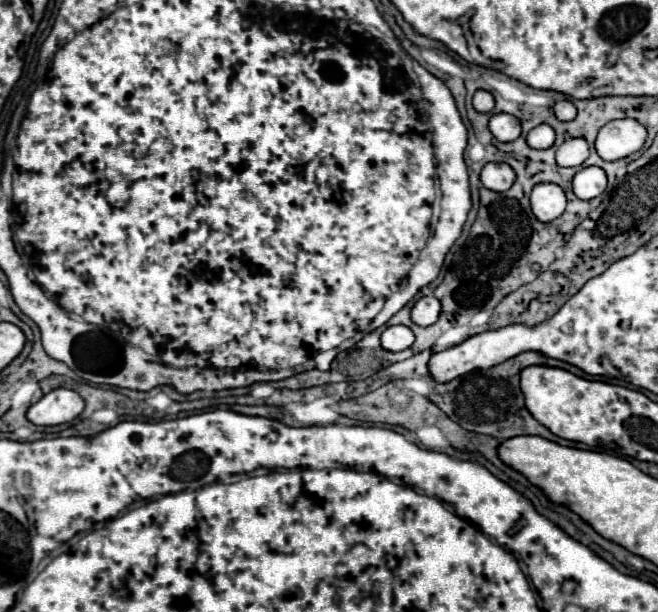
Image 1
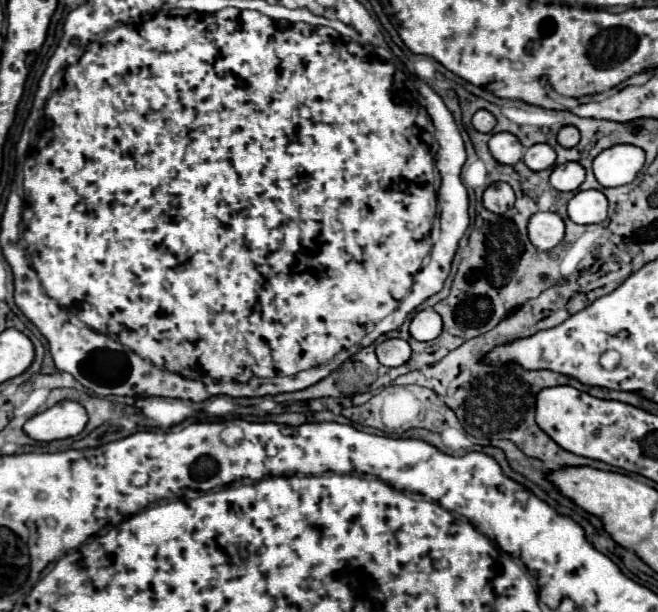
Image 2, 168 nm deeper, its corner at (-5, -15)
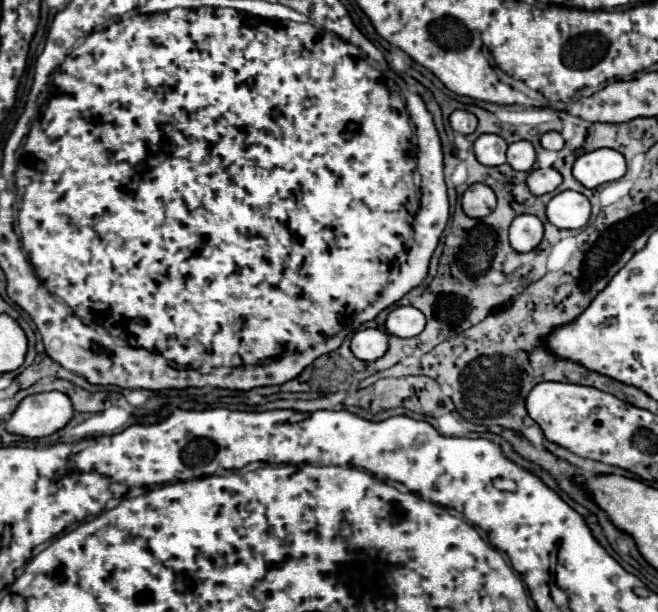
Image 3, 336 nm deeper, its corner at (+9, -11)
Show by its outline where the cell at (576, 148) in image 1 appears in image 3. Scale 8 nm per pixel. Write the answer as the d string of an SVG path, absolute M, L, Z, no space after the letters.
M548 167L548 169L534 169L526 181L528 189L534 193L534 195L544 195L544 193L552 193L558 185L562 183L562 175L554 169L554 167Z

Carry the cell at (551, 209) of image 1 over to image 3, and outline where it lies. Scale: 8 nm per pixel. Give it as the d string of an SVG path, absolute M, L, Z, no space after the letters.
M518 215L510 225L510 245L518 253L528 253L542 241L542 233L542 221L536 215Z

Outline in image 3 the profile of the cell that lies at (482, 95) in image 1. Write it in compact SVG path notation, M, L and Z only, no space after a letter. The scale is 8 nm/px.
M454 111L452 115L450 115L450 125L452 125L452 129L454 131L458 131L458 133L462 133L462 135L468 135L468 133L472 133L474 129L476 129L476 123L478 123L478 119L476 119L476 115L472 115L470 111Z

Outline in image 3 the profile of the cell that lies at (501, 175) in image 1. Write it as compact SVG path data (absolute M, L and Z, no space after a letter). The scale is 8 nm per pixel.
M474 183L462 197L462 209L468 217L482 219L496 207L494 191L484 183Z

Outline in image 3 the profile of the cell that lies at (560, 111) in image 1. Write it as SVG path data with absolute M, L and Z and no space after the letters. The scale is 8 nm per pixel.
M548 131L542 135L542 147L550 151L560 151L560 147L564 147L564 137L558 131Z

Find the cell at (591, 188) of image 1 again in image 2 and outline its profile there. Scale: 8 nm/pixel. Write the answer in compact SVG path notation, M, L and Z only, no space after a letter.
M578 191L568 203L568 217L578 225L596 225L606 219L608 199L602 191Z

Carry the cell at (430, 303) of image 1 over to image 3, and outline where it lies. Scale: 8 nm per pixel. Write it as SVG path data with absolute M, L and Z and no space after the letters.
M412 305L396 307L386 319L386 331L396 337L404 337L404 339L420 335L424 327L426 327L424 313Z

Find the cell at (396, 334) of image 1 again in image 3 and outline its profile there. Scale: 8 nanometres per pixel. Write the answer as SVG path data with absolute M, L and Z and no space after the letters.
M362 329L352 337L352 353L362 361L376 361L388 351L388 335L380 329Z

